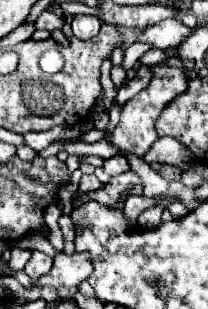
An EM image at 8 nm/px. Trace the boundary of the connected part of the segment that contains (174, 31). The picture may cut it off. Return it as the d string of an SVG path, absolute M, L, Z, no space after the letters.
M168 19L168 21L160 21L160 25L152 25L152 29L146 29L138 37L138 41L150 43L156 49L168 49L168 47L178 49L180 43L190 33L192 33L192 29L186 27L184 23L180 23L178 19Z

